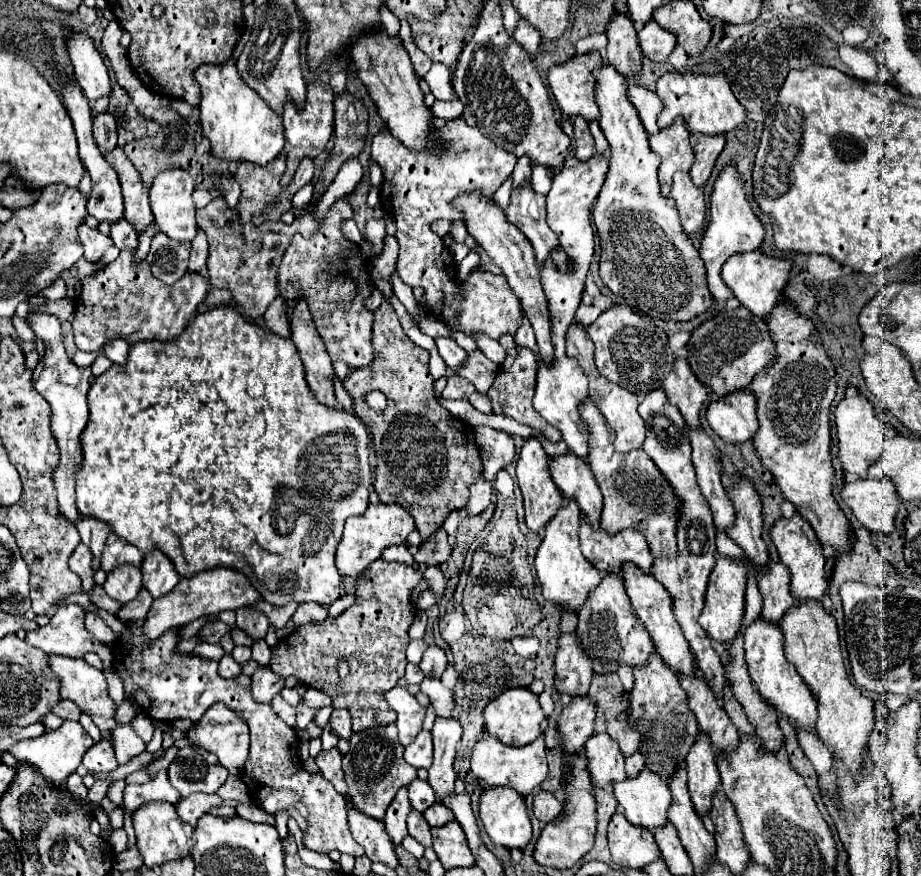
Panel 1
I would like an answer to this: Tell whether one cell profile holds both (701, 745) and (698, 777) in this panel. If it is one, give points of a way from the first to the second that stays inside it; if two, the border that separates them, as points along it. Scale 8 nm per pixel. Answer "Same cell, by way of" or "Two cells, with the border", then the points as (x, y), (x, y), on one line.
Same cell, by way of (698, 772)

